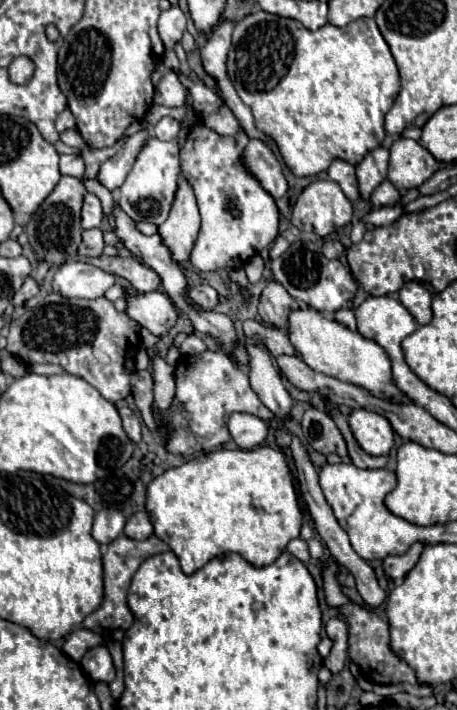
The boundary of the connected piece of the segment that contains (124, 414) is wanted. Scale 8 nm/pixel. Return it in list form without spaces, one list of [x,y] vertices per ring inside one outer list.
[[[127,406],[119,408],[119,414],[123,418],[123,428],[125,428],[129,440],[131,442],[139,442],[141,440],[141,424],[139,424],[137,414],[131,408],[127,408]]]

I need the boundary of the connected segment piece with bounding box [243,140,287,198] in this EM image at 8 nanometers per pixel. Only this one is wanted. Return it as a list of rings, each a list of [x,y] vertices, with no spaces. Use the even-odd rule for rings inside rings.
[[[251,140],[249,146],[245,148],[243,158],[247,168],[255,174],[255,178],[273,198],[281,198],[287,192],[287,180],[283,176],[281,164],[265,142]]]

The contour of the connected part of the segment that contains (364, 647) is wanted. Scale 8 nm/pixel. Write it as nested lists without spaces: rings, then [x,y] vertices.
[[[329,558],[327,568],[323,570],[323,580],[325,580],[323,588],[325,588],[325,594],[327,594],[327,604],[337,606],[347,618],[347,624],[349,624],[349,656],[351,656],[351,660],[361,668],[363,676],[367,680],[371,680],[373,684],[399,684],[399,682],[419,684],[417,676],[415,676],[415,670],[393,652],[387,620],[381,620],[373,610],[365,610],[361,606],[349,604],[349,600],[341,594],[341,586],[337,582],[337,570],[339,570],[337,562],[333,558]]]

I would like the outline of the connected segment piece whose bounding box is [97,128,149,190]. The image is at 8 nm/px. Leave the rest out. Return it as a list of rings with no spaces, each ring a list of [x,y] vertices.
[[[141,128],[137,134],[129,136],[127,142],[123,144],[123,148],[113,158],[109,158],[107,162],[101,164],[99,174],[97,174],[99,182],[103,186],[107,186],[109,190],[115,190],[117,186],[121,186],[123,180],[127,178],[127,172],[133,168],[139,152],[147,144],[147,140],[149,140],[147,128]]]

